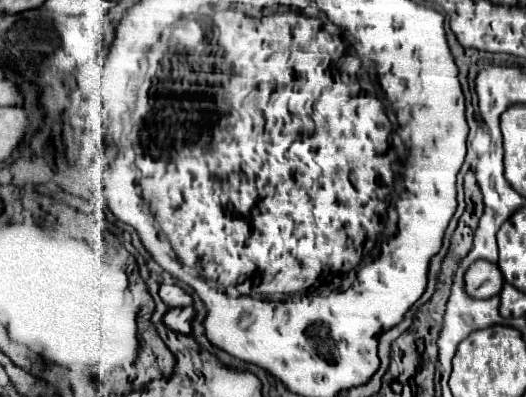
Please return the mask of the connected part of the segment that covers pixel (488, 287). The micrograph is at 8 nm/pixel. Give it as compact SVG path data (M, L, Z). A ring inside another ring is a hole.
M476 261L466 271L466 291L472 297L478 297L478 299L494 297L500 293L502 285L504 285L504 277L496 263Z

